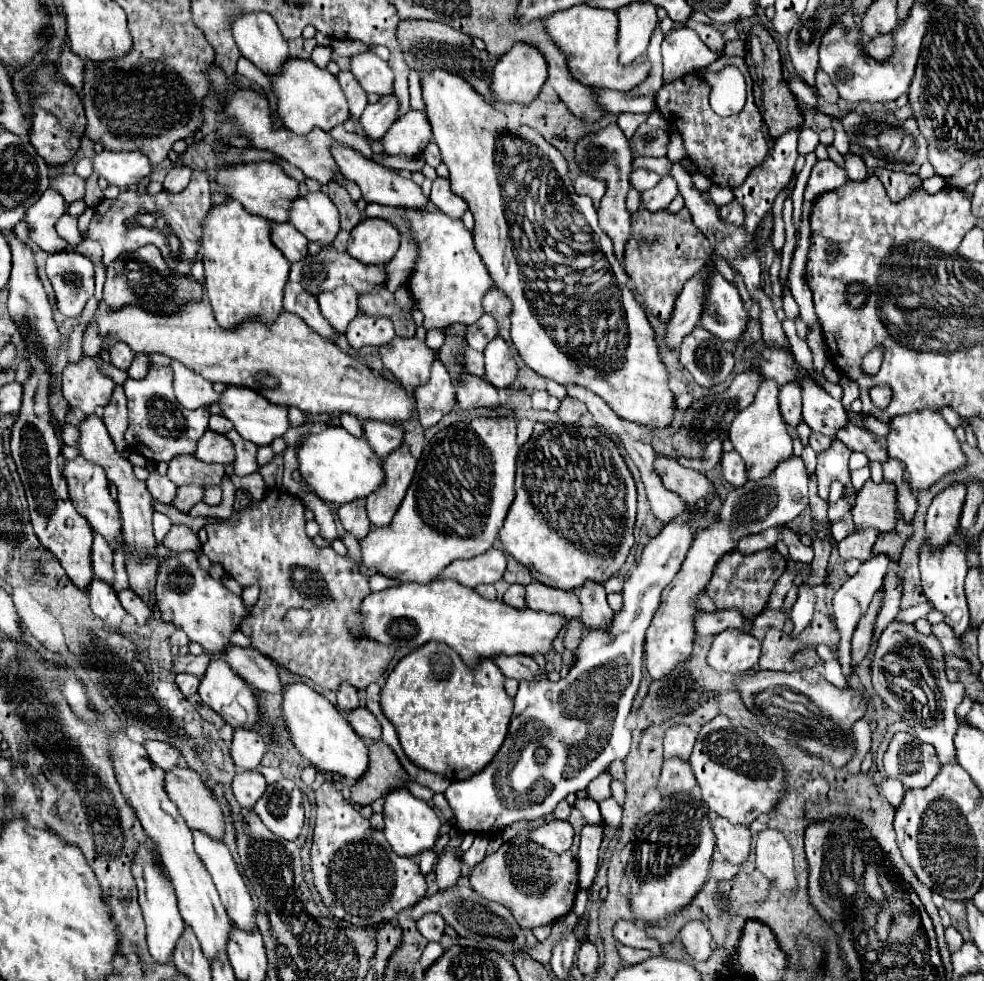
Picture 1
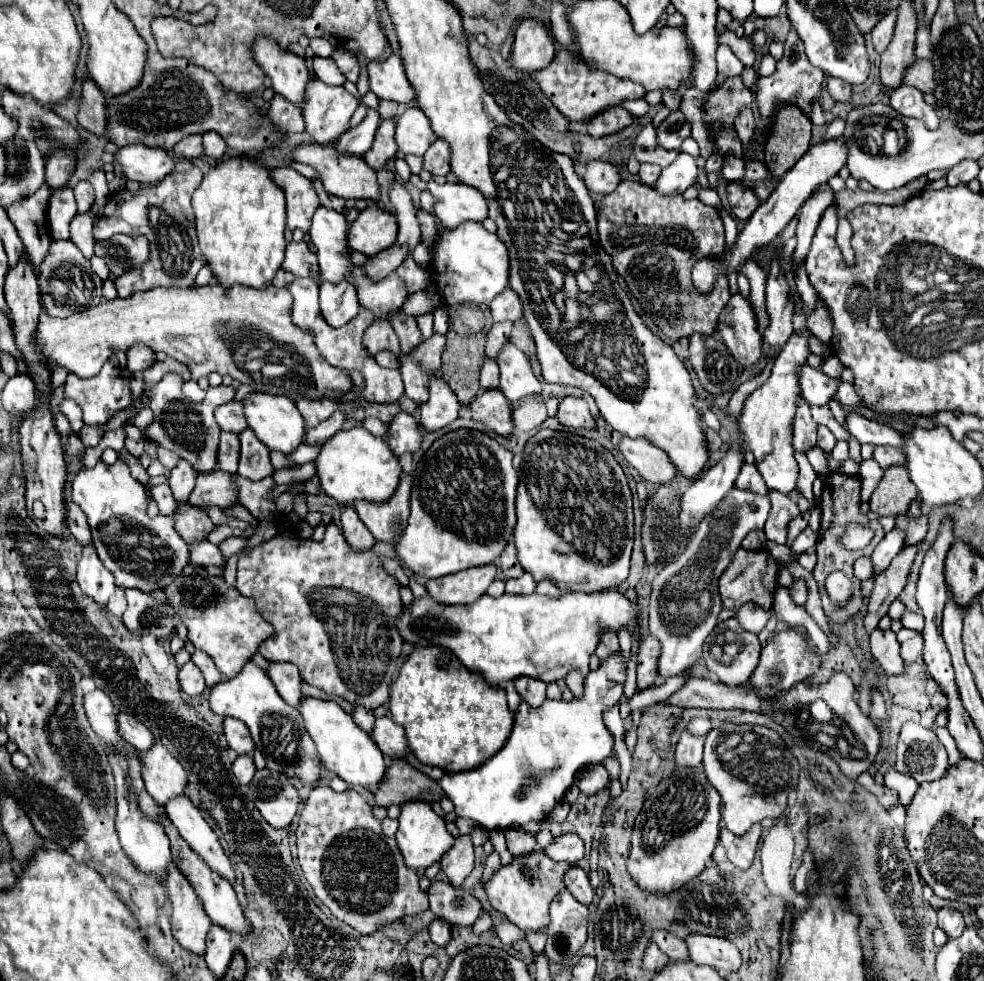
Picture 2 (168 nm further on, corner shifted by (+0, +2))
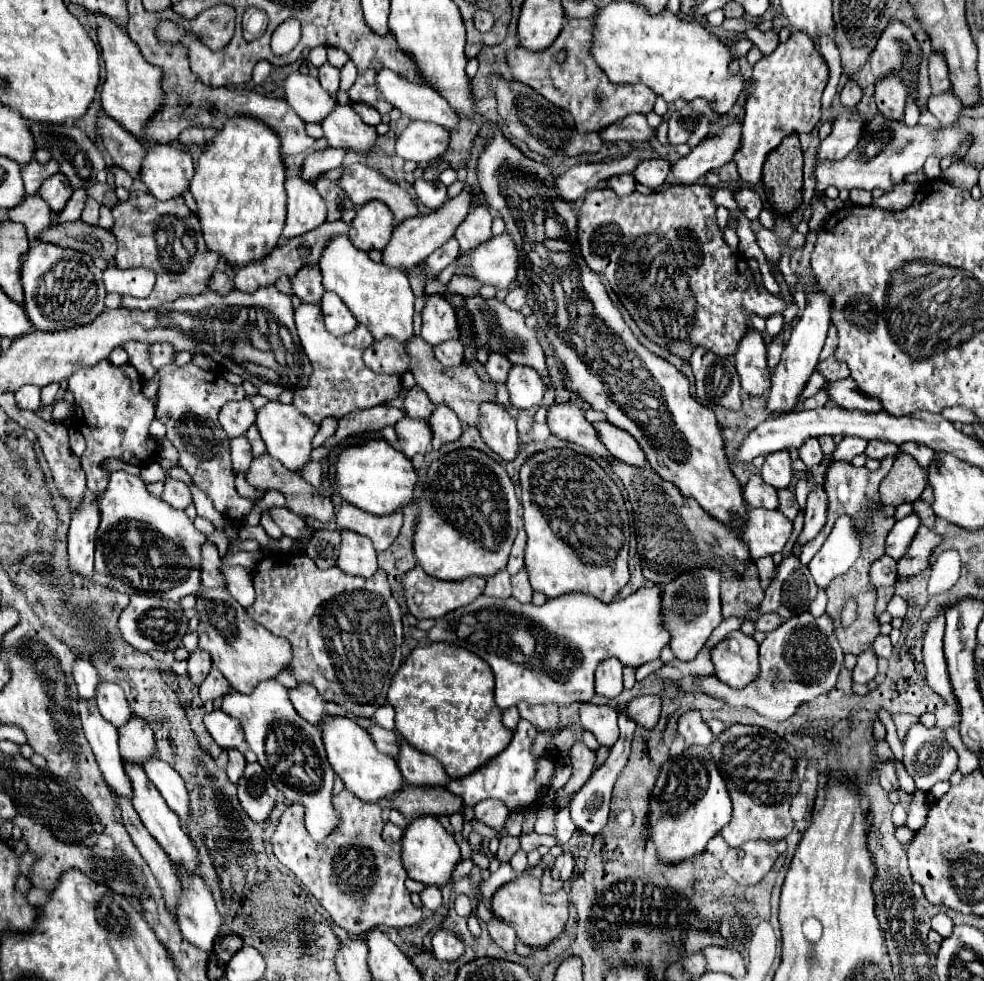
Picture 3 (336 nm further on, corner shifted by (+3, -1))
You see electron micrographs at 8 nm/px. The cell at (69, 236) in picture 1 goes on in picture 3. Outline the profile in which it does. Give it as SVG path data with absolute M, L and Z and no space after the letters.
M107 267L103 269L103 285L107 293L147 297L155 285L155 273L151 269L119 271L117 267Z

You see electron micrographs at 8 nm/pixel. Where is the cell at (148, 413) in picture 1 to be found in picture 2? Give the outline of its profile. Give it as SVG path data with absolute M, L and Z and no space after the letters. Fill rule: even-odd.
M164 374L162 380L154 386L154 394L150 398L150 408L154 412L154 422L144 428L146 436L154 440L158 446L164 446L172 452L176 452L180 458L190 462L198 472L214 472L218 466L218 440L220 440L220 428L214 420L214 410L220 404L226 404L228 400L234 400L236 388L234 386L210 386L206 392L206 398L202 402L190 402L182 394L182 384L184 380L178 374ZM160 416L160 418L158 418Z

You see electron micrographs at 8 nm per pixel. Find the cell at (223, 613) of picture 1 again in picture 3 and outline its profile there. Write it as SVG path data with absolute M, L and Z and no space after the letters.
M203 589L203 593L195 597L193 609L199 615L199 649L211 653L213 667L225 675L235 691L251 693L255 683L273 679L281 669L285 669L287 661L291 661L291 643L285 637L273 635L259 623L251 623L245 617L245 609L227 589Z

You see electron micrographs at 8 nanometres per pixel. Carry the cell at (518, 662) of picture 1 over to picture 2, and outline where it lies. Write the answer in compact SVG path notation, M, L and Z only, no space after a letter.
M518 678L518 680L514 680L514 686L516 686L518 694L522 696L522 700L526 700L534 708L542 706L542 702L546 700L546 684L540 680Z

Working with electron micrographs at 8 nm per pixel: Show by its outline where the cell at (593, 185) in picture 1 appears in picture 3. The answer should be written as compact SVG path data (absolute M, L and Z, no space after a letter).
M623 173L623 175L615 175L611 179L607 179L607 187L613 189L617 195L627 195L635 189L635 179L631 173Z

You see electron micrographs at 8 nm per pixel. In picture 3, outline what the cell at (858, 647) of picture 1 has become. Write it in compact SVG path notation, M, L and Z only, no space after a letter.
M919 527L915 539L911 541L905 555L897 561L897 581L905 581L907 577L923 571L929 565L931 551L941 543L941 535L927 527Z

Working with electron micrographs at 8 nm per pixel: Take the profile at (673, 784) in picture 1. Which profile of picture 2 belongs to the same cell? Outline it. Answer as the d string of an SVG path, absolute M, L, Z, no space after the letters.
M688 730L682 732L676 746L676 766L700 766L702 764L704 736L694 736Z

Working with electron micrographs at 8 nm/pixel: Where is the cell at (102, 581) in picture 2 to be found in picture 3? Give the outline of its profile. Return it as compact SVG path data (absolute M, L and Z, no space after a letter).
M83 503L71 515L71 527L67 533L67 563L69 569L81 577L93 579L93 551L95 551L95 531L99 525L99 511L91 503Z

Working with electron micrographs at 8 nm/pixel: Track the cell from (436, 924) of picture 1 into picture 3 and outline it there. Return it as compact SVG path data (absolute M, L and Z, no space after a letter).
M439 929L433 935L431 943L433 943L435 957L443 959L443 961L455 961L463 953L463 941L459 941L455 933L449 933L443 929Z

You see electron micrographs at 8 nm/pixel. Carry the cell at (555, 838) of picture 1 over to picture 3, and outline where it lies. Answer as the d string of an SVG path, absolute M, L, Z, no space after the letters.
M563 851L557 859L555 859L555 865L551 869L551 877L555 879L569 879L573 875L573 869L575 869L575 857L571 851Z

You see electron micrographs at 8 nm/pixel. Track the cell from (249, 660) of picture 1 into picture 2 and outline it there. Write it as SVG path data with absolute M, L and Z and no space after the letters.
M270 664L266 670L270 680L274 682L278 694L290 704L290 706L300 706L304 700L302 694L302 676L294 664Z

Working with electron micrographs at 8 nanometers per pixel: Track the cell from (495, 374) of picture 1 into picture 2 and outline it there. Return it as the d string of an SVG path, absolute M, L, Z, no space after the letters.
M508 342L498 354L498 366L500 366L500 390L510 402L518 402L526 396L542 392L542 386L532 372L530 358L522 350L518 350L512 342Z

